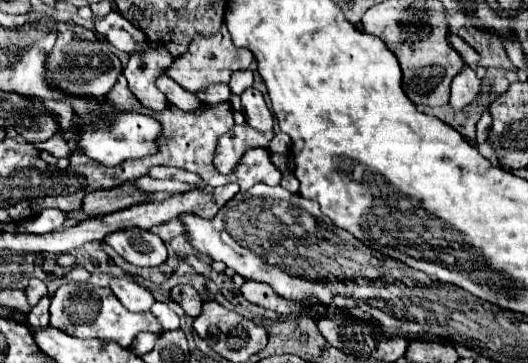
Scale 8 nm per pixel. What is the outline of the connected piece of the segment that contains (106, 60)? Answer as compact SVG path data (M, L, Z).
M58 22L58 40L46 58L46 68L50 70L50 74L46 74L46 82L50 82L50 86L58 86L64 94L92 98L104 98L122 74L120 60L110 52L106 42L102 42L92 30L62 22Z

